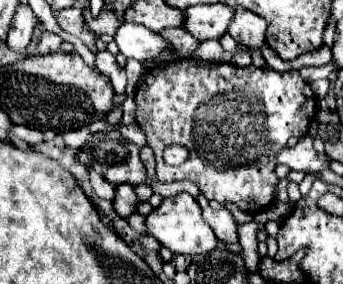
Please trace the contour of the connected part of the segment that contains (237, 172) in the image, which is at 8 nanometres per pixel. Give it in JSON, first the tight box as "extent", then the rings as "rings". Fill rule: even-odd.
{"extent":[135,58,317,212],"rings":[[[181,58],[181,60],[173,60],[167,64],[157,64],[155,68],[151,68],[147,72],[147,76],[143,78],[143,82],[139,84],[137,92],[135,92],[135,118],[137,118],[137,126],[145,132],[147,136],[147,146],[151,146],[155,160],[157,160],[157,178],[161,182],[177,182],[177,180],[191,180],[199,186],[201,194],[207,196],[209,200],[217,200],[221,204],[237,204],[243,212],[259,212],[265,206],[269,206],[275,200],[275,188],[277,188],[277,176],[275,176],[275,156],[281,148],[287,146],[289,138],[301,138],[307,134],[307,126],[315,116],[315,106],[317,106],[317,98],[311,92],[309,84],[301,78],[301,74],[297,70],[287,70],[287,72],[277,72],[269,66],[245,66],[245,68],[237,68],[235,64],[215,64],[215,62],[205,62],[205,60],[197,60],[197,58]],[[169,144],[183,144],[189,148],[189,158],[185,164],[181,166],[167,166],[163,162],[163,150]]]}

